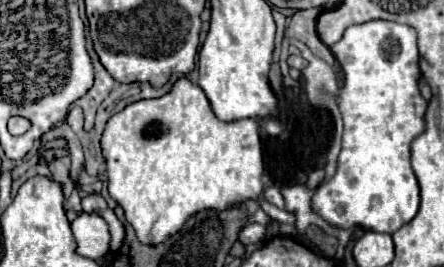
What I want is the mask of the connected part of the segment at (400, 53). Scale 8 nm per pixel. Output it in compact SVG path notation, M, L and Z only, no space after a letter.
M369 20L349 26L343 38L331 46L331 52L345 72L345 82L339 90L339 108L345 122L343 150L337 160L335 176L315 192L313 208L333 226L361 226L365 230L395 234L401 226L411 222L419 210L419 184L411 168L411 142L425 132L427 102L419 90L421 68L417 34L405 24Z

